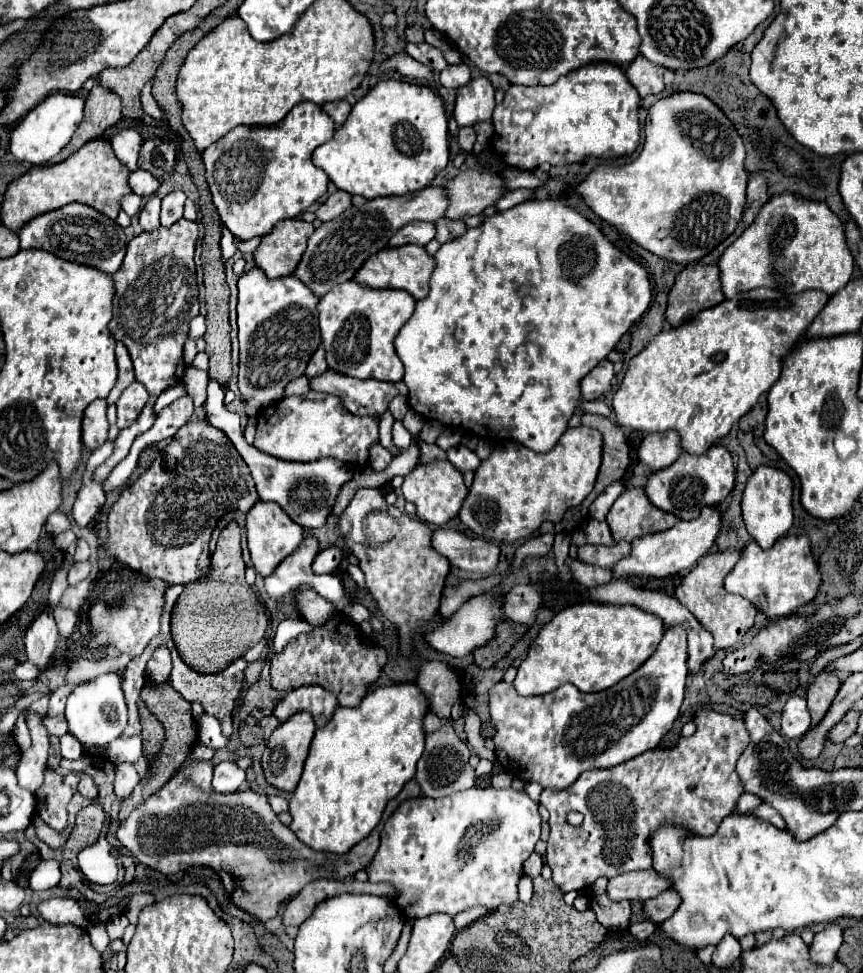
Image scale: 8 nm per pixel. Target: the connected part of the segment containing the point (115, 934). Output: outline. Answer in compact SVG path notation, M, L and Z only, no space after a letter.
M125 914L111 918L111 920L107 922L107 932L109 932L109 938L111 938L111 940L121 938L121 936L123 936L123 932L125 932L125 928L127 928L127 924L129 924L129 920L127 920L127 916L125 916Z

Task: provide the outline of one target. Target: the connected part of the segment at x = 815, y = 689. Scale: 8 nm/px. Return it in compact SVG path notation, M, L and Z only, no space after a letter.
M819 674L815 682L807 690L807 708L811 714L811 726L817 726L823 720L823 714L827 714L833 698L837 696L841 682L831 674Z

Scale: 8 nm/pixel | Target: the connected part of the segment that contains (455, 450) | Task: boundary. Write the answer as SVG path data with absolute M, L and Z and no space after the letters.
M453 446L453 448L449 448L449 450L447 450L447 460L449 460L457 470L461 470L461 472L477 470L479 464L481 464L479 456L477 456L473 450L469 450L467 446Z

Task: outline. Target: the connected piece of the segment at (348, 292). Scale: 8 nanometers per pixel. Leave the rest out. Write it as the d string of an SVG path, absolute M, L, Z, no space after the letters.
M355 282L335 286L335 290L321 296L317 304L329 368L353 378L399 382L403 378L403 364L393 340L413 310L415 298L403 290L367 290Z

